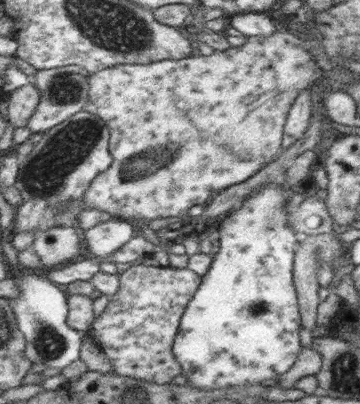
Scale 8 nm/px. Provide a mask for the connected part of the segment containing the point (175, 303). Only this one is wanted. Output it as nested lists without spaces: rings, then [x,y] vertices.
[[[144,264],[131,266],[119,275],[119,291],[113,297],[109,297],[105,311],[94,319],[90,331],[87,332],[100,350],[105,352],[105,357],[112,364],[112,372],[157,384],[168,384],[181,373],[182,368],[173,355],[173,343],[181,318],[196,294],[201,279],[202,276],[187,267],[178,269]]]

